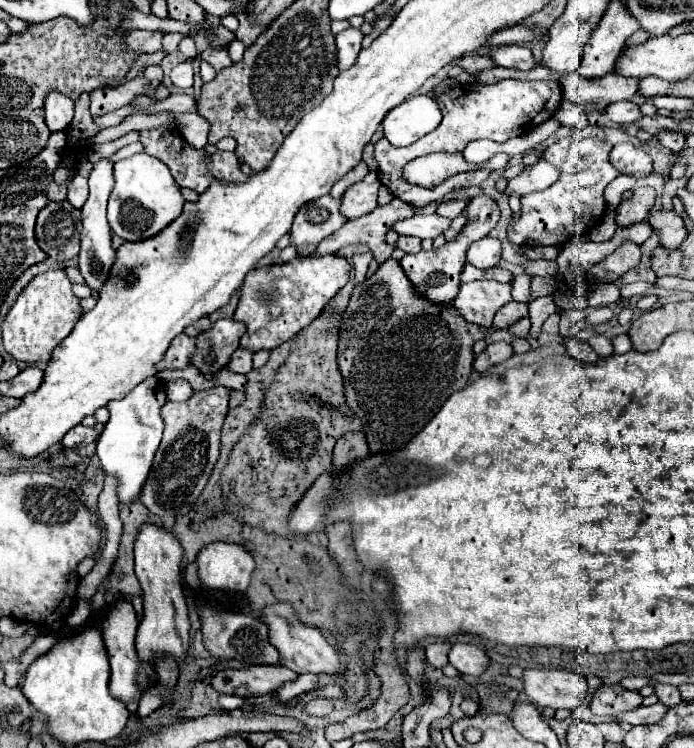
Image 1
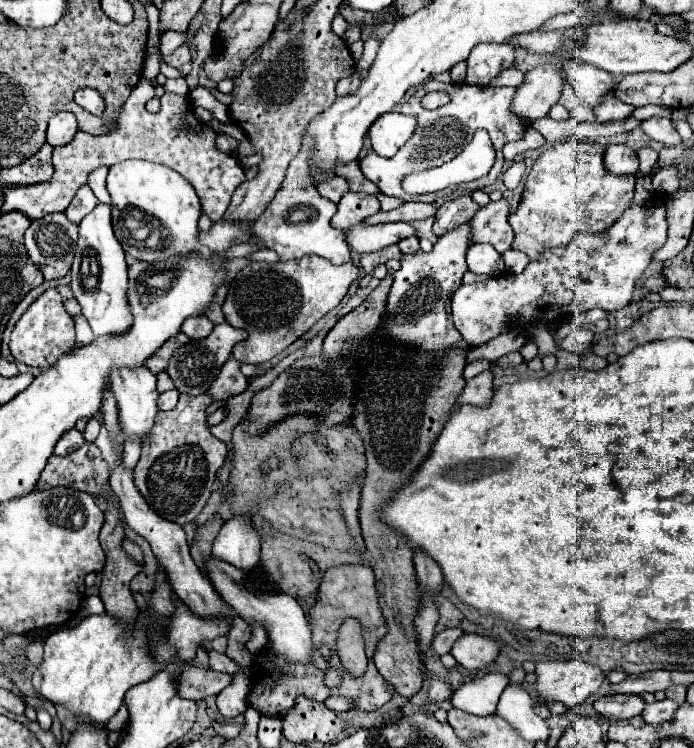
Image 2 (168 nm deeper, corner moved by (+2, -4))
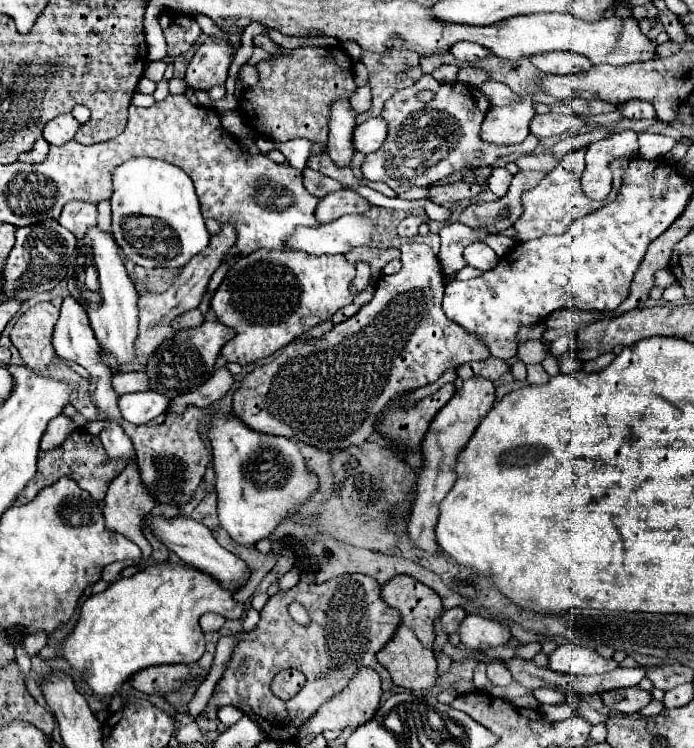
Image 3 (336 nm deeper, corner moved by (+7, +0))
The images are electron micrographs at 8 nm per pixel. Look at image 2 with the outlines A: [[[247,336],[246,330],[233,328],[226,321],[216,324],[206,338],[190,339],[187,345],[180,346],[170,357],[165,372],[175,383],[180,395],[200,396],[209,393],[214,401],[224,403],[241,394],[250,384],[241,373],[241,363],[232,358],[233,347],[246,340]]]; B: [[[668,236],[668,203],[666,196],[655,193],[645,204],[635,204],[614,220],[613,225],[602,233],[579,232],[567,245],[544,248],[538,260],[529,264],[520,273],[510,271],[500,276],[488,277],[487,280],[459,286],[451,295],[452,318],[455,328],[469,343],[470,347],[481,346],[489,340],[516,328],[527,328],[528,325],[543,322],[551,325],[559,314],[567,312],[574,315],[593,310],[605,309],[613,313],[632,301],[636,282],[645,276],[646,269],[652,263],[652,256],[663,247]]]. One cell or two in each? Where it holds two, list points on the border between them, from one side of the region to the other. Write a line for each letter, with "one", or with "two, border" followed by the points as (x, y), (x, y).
A: two, border (231, 357), (220, 367), (208, 388), (208, 392)
B: one

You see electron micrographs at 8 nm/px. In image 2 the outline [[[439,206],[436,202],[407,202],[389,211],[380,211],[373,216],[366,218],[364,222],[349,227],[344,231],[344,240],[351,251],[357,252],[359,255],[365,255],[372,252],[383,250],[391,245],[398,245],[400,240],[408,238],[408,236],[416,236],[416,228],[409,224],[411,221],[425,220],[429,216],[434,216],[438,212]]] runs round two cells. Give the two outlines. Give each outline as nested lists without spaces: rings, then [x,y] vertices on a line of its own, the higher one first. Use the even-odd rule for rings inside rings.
[[[407,202],[389,211],[380,211],[373,216],[369,216],[364,220],[365,223],[383,224],[393,223],[398,221],[418,221],[425,220],[429,216],[434,216],[438,212],[439,206],[436,202],[423,203],[423,202]]]
[[[406,221],[383,224],[360,222],[344,231],[344,240],[351,251],[365,255],[398,245],[408,236],[416,236],[415,229]]]

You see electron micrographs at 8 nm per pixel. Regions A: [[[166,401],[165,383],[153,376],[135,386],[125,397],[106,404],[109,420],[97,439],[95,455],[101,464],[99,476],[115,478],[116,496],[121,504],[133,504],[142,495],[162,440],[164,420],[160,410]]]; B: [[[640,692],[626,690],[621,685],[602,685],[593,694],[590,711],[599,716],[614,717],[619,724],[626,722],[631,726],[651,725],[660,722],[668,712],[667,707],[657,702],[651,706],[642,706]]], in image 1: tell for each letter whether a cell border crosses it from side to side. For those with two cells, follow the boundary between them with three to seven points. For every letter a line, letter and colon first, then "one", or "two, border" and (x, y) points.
A: one
B: two, border (641, 706), (623, 711), (614, 717)

